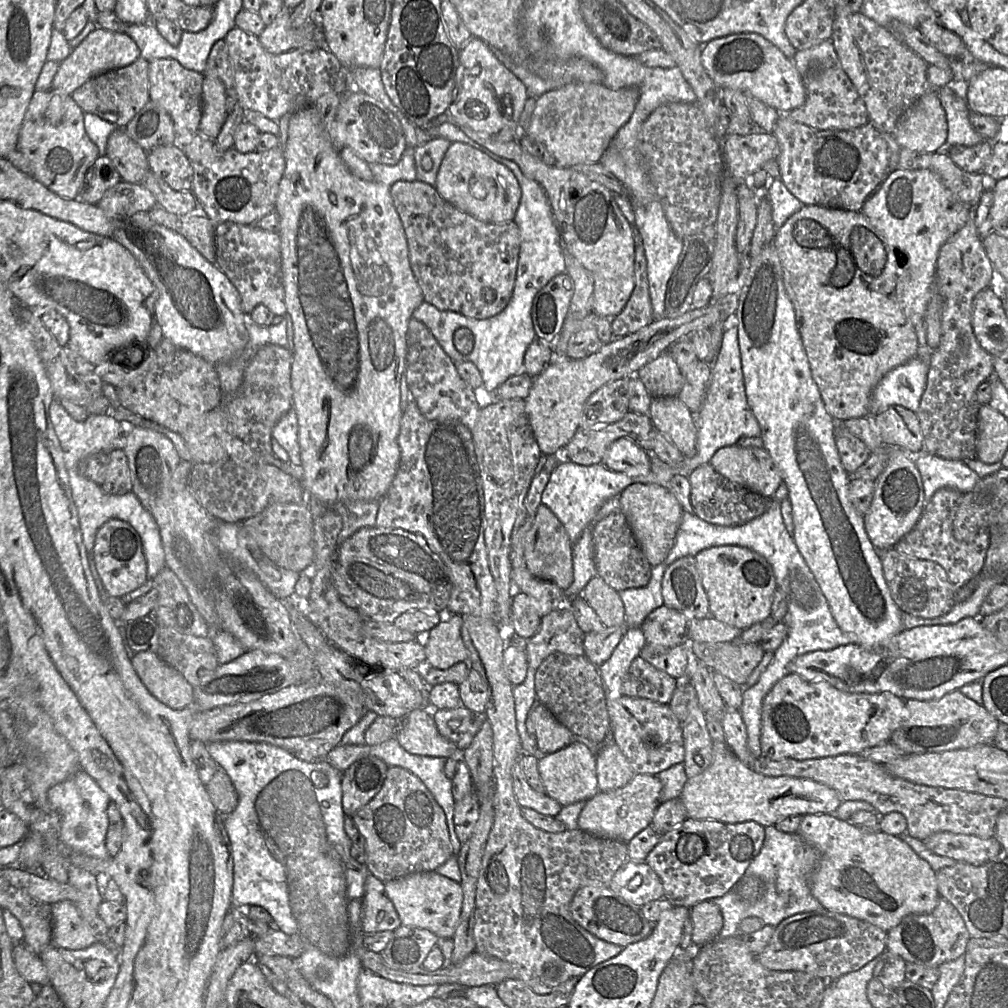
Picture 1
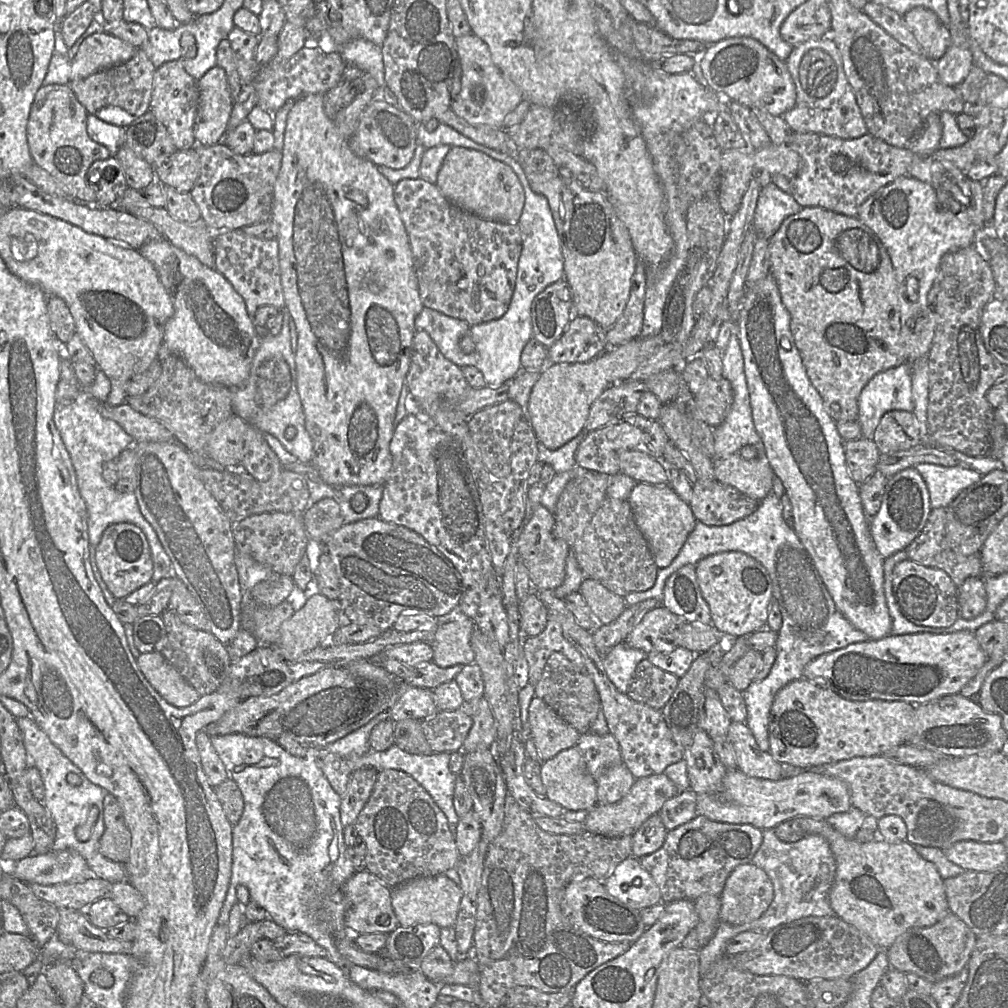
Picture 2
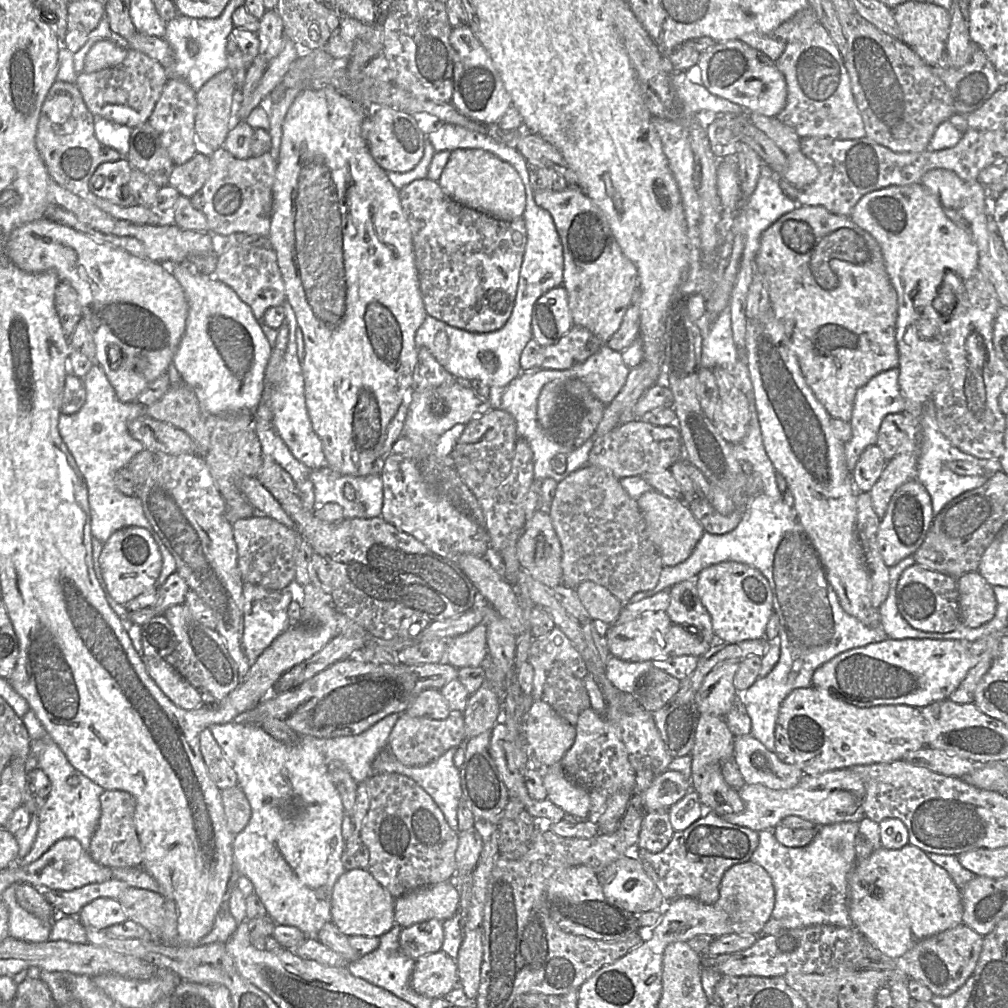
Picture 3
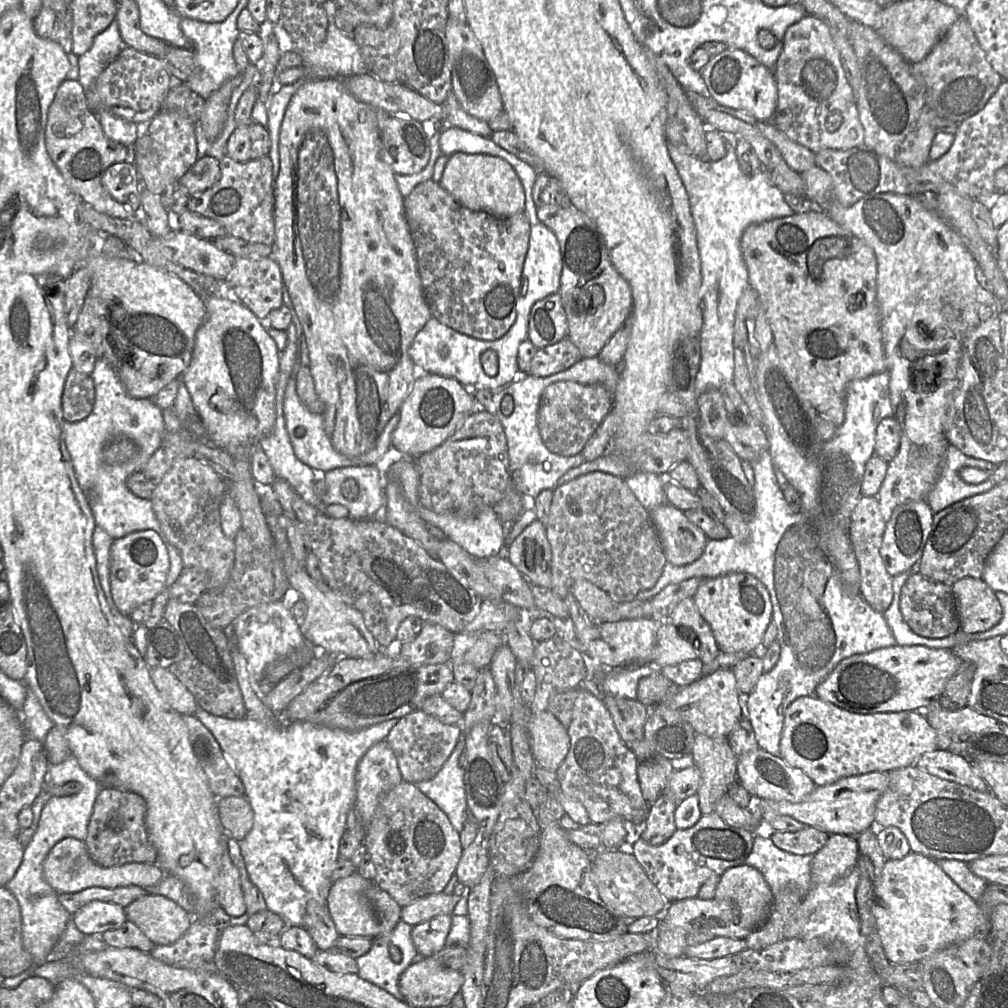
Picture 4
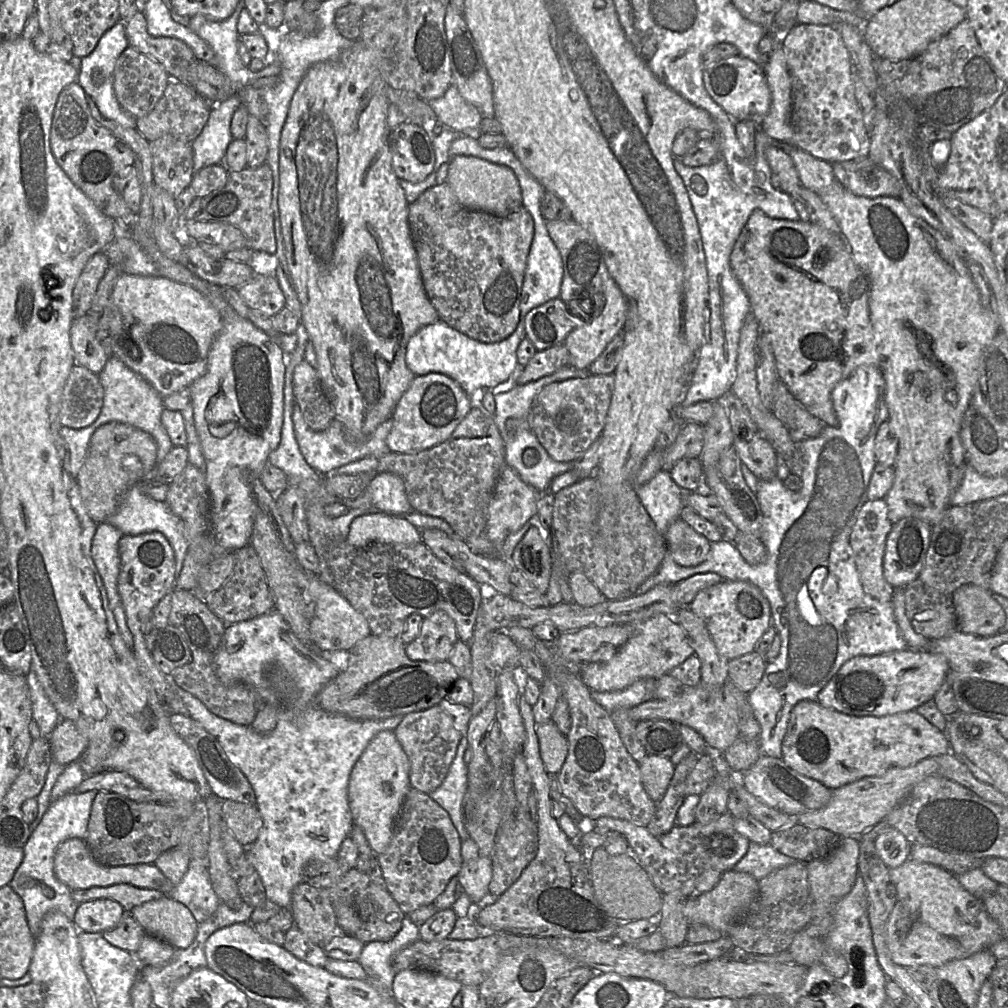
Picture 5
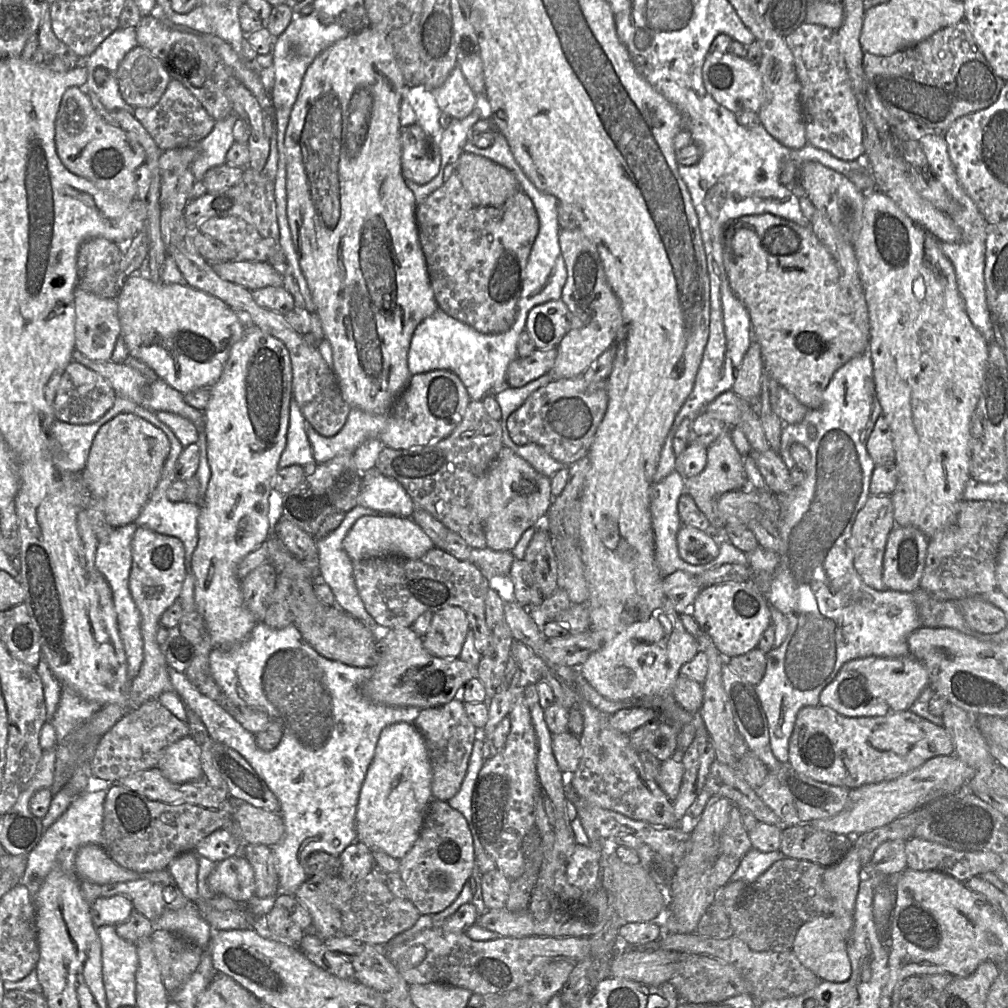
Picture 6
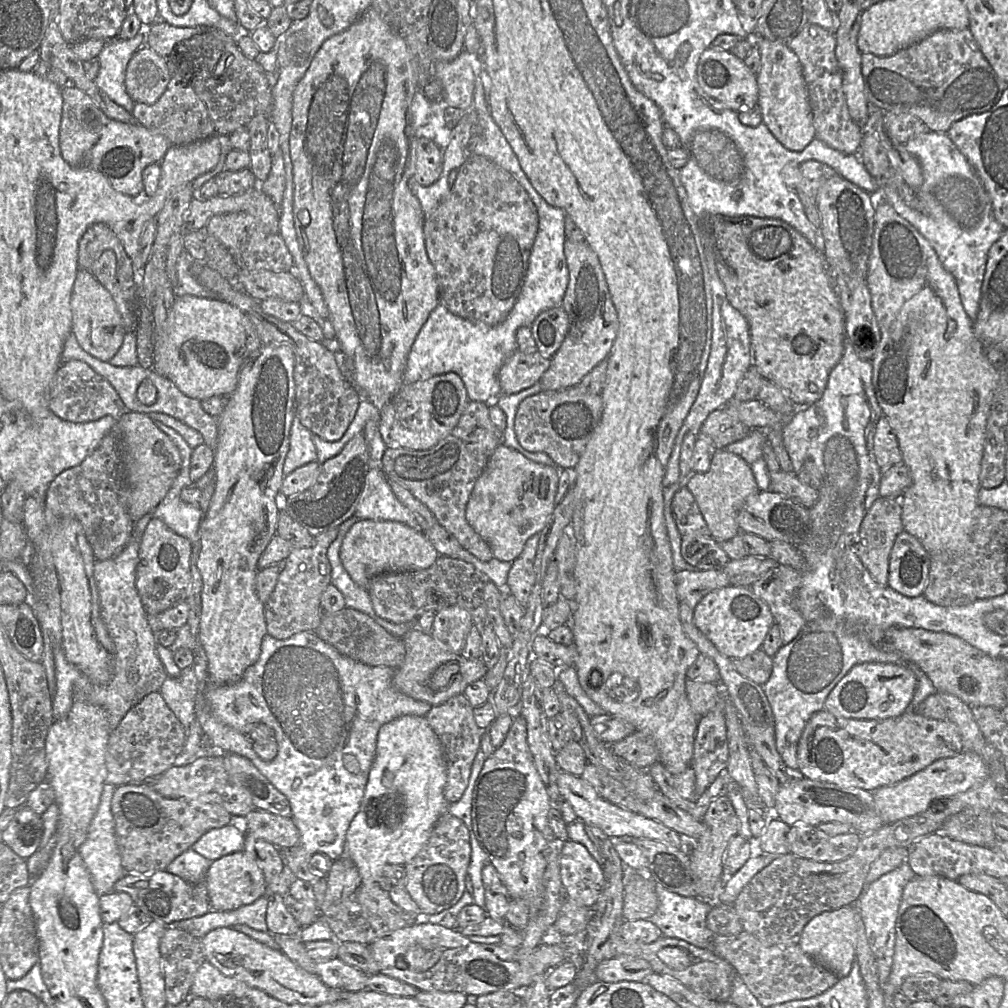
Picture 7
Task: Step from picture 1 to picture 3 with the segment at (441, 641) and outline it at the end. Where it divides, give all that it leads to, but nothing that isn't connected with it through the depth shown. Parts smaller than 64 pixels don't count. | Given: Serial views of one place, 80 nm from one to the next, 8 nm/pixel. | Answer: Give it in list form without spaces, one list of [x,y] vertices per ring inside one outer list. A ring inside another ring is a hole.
[[[478,624],[470,631],[447,640],[444,662],[456,667],[479,667],[488,660],[486,625]]]

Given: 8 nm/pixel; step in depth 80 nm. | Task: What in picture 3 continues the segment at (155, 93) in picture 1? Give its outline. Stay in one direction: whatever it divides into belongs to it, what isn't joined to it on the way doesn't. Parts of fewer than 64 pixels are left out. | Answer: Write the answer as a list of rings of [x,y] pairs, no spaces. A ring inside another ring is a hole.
[[[168,78],[147,122],[157,132],[174,165],[190,160],[196,153],[196,91],[184,80]]]

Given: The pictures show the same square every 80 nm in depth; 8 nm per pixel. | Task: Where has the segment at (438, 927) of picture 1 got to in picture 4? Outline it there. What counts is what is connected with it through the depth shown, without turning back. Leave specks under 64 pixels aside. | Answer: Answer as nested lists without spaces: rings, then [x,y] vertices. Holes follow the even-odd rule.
[[[443,892],[427,895],[401,907],[401,920],[414,926],[437,915],[452,915],[458,900],[458,896],[447,895]]]

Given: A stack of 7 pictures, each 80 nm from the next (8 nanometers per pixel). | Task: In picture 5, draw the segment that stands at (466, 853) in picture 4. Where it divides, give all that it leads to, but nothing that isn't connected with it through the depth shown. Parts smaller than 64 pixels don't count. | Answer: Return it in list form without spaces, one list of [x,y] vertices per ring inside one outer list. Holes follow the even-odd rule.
[[[480,856],[477,859],[464,862],[459,874],[457,875],[458,883],[463,887],[464,892],[466,892],[468,894],[468,896],[474,902],[477,902],[479,905],[484,905],[486,903],[490,903],[491,899],[498,898],[498,897],[493,897],[489,891],[489,884],[491,882],[491,879],[492,879],[491,859],[490,859],[490,857],[485,857],[485,856]]]

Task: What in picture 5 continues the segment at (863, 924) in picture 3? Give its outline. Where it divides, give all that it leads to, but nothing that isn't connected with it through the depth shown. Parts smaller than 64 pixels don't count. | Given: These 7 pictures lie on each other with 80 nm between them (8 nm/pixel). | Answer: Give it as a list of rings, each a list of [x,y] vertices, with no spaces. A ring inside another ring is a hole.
[[[908,858],[902,865],[890,869],[897,900],[887,921],[887,945],[892,960],[905,968],[916,965],[940,967],[949,961],[964,959],[989,949],[1004,939],[997,921],[987,911],[983,900],[965,889],[954,874],[944,868]]]

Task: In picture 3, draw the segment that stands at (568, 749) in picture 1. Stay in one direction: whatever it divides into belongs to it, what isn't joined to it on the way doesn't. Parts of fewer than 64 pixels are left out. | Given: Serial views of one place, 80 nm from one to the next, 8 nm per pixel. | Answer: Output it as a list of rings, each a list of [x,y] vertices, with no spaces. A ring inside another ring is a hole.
[[[560,763],[548,767],[543,777],[547,799],[560,807],[565,813],[586,819],[591,808],[589,793],[572,782],[565,774]]]

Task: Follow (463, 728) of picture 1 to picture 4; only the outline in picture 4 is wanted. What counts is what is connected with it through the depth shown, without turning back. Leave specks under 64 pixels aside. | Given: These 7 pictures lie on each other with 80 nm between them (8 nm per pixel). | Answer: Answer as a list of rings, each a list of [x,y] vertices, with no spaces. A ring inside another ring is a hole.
[[[417,710],[401,717],[390,730],[386,741],[397,758],[403,780],[417,784],[432,779],[440,771],[462,736],[461,725],[444,724]]]

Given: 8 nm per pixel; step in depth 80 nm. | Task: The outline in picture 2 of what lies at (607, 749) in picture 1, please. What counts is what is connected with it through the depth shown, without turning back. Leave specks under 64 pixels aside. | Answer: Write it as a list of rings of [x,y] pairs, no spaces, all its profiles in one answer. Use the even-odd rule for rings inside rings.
[[[624,762],[612,766],[597,780],[597,804],[612,804],[621,800],[635,782]]]

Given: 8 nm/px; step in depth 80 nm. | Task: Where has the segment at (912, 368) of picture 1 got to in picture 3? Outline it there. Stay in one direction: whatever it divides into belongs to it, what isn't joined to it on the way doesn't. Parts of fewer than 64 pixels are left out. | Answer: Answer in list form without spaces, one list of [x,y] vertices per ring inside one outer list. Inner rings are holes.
[[[898,367],[892,368],[877,374],[857,390],[850,420],[852,435],[844,443],[845,462],[850,472],[855,468],[862,452],[867,447],[876,445],[878,431],[883,418],[888,414],[904,412],[905,400],[900,391],[898,378]]]

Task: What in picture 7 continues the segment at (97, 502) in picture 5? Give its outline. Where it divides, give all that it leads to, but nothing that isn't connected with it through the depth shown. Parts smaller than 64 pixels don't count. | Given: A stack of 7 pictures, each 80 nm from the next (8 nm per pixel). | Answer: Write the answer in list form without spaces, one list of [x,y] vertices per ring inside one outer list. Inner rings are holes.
[[[125,410],[116,421],[115,427],[126,444],[128,481],[124,502],[135,523],[152,512],[166,496],[181,469],[182,458],[172,440],[144,413]]]

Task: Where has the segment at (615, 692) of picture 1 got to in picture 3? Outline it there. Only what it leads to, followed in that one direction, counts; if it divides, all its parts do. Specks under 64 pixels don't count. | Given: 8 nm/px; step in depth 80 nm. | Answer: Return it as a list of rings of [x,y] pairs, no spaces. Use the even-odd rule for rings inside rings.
[[[610,655],[606,663],[606,676],[619,691],[631,694],[637,688],[638,679],[652,667],[652,661],[624,661]]]

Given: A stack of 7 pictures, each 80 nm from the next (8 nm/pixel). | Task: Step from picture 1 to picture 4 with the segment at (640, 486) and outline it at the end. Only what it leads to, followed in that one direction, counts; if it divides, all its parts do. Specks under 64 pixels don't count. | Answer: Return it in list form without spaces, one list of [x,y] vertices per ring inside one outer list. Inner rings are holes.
[[[665,503],[652,510],[650,517],[668,562],[683,566],[703,554],[708,538],[686,518],[682,510]]]

